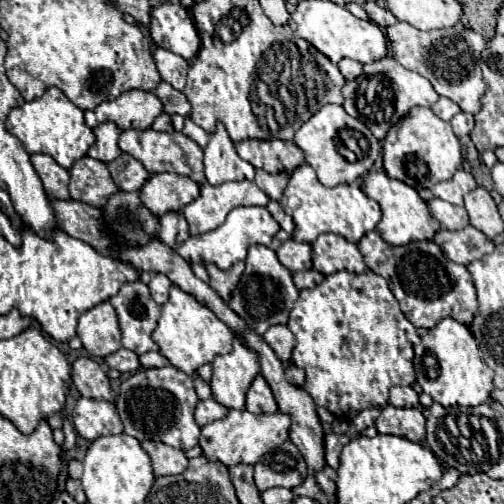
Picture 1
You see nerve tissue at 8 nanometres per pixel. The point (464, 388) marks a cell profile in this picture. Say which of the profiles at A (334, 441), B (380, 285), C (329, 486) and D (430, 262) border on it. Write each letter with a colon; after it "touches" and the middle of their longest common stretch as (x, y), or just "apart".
A: apart
B: touches (413, 363)
C: apart
D: touches (451, 318)

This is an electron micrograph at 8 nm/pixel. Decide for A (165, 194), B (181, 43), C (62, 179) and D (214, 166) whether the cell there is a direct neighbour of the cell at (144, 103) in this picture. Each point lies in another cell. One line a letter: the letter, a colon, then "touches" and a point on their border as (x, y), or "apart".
A: apart
B: apart
C: apart
D: apart

